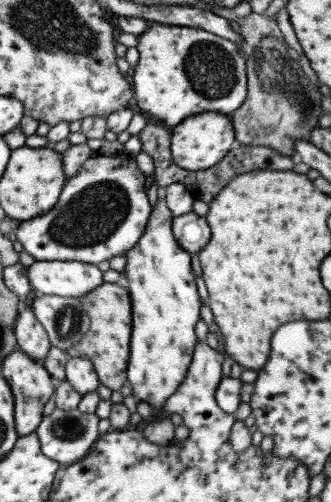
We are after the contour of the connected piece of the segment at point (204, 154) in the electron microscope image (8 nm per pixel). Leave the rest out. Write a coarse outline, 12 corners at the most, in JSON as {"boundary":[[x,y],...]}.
{"boundary":[[188,116],[170,128],[172,161],[218,164],[233,142],[229,118]]}

